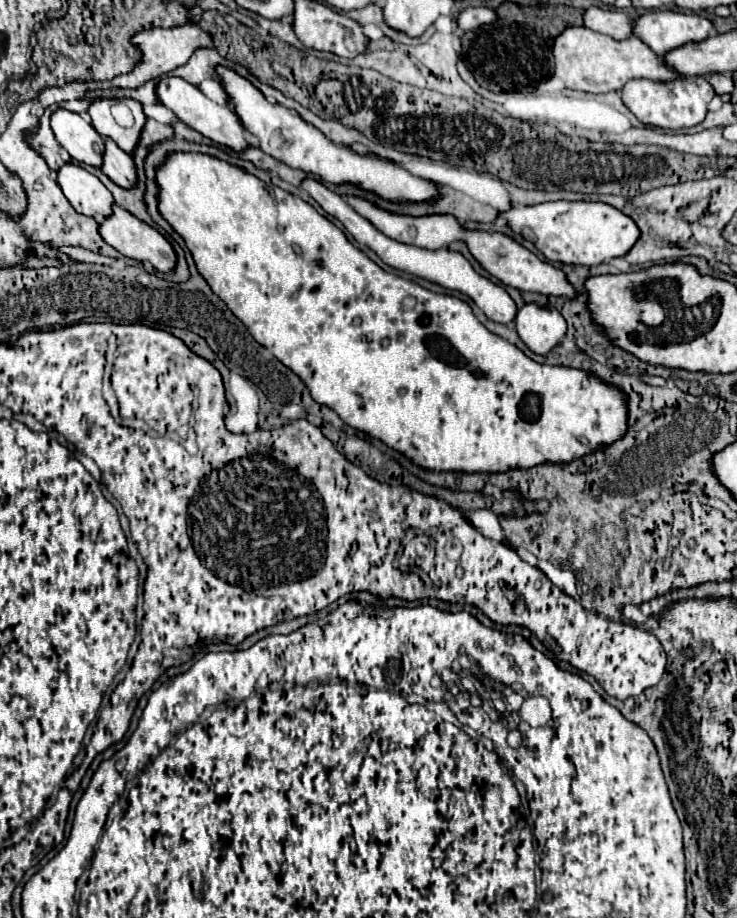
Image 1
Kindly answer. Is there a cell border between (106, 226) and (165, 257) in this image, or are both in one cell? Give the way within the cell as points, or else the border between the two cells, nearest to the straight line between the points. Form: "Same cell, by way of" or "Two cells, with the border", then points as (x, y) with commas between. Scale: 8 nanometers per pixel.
Same cell, by way of (133, 244)

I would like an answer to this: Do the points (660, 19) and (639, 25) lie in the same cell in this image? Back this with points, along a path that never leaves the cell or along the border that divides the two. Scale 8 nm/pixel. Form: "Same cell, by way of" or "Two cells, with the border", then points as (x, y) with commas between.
Same cell, by way of (650, 17)

